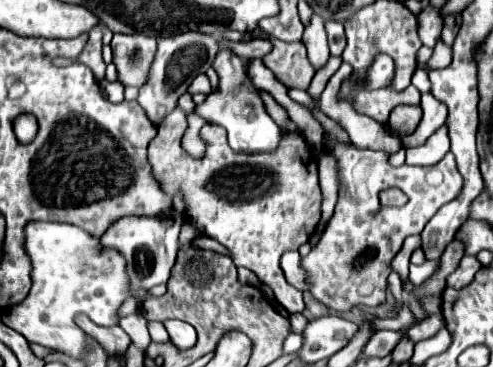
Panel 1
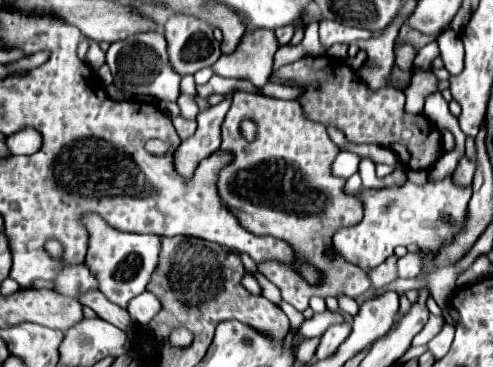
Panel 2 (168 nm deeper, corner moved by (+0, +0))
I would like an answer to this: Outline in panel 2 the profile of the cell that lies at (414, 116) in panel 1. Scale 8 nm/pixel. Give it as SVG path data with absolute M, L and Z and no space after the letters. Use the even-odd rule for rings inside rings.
M415 70L413 72L413 78L411 78L411 84L409 88L405 90L405 96L407 96L407 112L411 114L423 114L423 104L425 104L425 98L433 92L437 92L437 76L433 74L433 70Z

